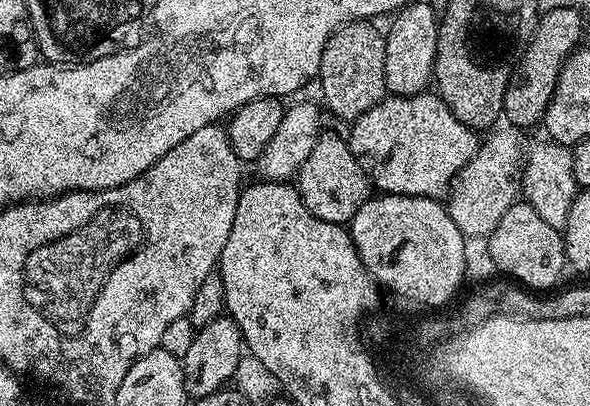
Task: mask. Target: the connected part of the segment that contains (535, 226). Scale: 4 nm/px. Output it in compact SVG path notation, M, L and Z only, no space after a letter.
M518 200L513 206L507 208L507 212L503 213L503 218L495 225L493 231L488 234L487 243L489 243L489 258L502 270L505 274L510 274L514 283L520 284L522 287L528 288L533 292L549 292L554 289L552 287L561 278L561 273L567 270L565 260L565 240L562 231L551 228L551 224L547 224L547 220L543 220L543 216L539 216L539 212L535 212L535 208L531 208L528 202Z

